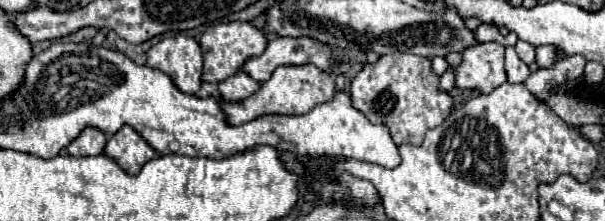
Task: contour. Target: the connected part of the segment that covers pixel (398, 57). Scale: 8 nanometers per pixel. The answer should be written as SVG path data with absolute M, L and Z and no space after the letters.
M395 51L381 55L377 63L367 63L351 83L351 103L371 123L385 125L397 145L419 145L429 129L441 125L451 109L453 97L439 91L439 77L431 69L431 59Z

